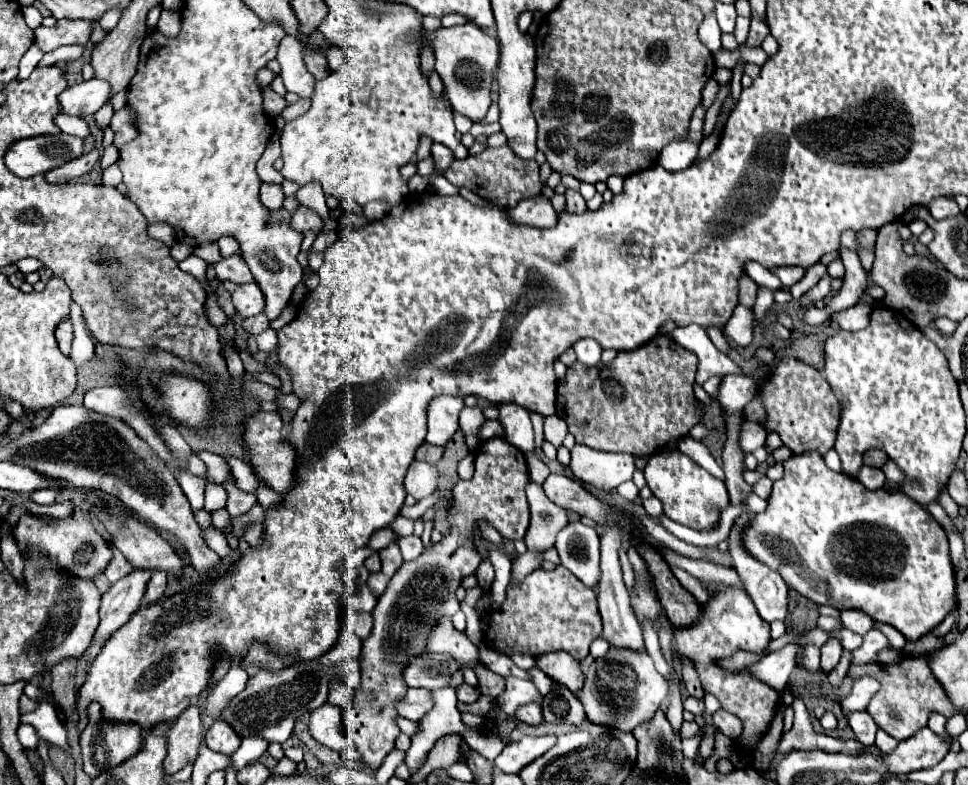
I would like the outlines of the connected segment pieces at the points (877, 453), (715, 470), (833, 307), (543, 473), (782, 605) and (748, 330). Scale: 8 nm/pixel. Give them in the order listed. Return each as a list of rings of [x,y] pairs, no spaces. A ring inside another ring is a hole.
[[[870,449],[864,453],[864,463],[870,467],[882,467],[888,461],[888,455],[880,449]]]
[[[682,437],[680,443],[678,443],[678,449],[682,449],[686,455],[692,455],[692,459],[696,459],[700,463],[700,467],[704,467],[714,477],[724,481],[724,469],[714,461],[714,457],[710,455],[708,447],[702,441],[694,441],[690,437]]]
[[[840,247],[840,257],[846,267],[846,275],[840,293],[834,295],[832,301],[828,303],[830,311],[842,311],[856,305],[866,289],[866,271],[858,263],[858,255],[846,247]]]
[[[530,451],[530,453],[526,453],[526,463],[528,463],[528,471],[530,471],[530,479],[534,481],[534,483],[538,483],[538,485],[542,485],[544,481],[546,481],[546,477],[550,475],[550,469],[548,469],[548,465],[534,453],[534,451]]]
[[[750,511],[750,513],[742,513],[742,515],[734,521],[732,531],[730,531],[730,539],[728,539],[728,543],[730,543],[730,555],[732,555],[732,559],[734,559],[734,569],[738,571],[740,579],[742,579],[742,583],[744,583],[744,589],[746,589],[748,595],[752,597],[752,601],[754,601],[760,617],[762,617],[764,621],[772,623],[772,621],[776,621],[776,619],[784,619],[786,613],[788,613],[788,587],[786,587],[784,579],[778,575],[778,571],[766,567],[762,561],[758,561],[754,555],[750,555],[750,553],[746,551],[746,547],[744,547],[744,539],[742,539],[742,537],[744,537],[744,531],[746,531],[746,527],[752,523],[754,517],[756,517],[756,513]]]
[[[738,305],[734,309],[730,321],[726,323],[726,337],[732,339],[736,345],[746,347],[752,341],[752,321],[754,321],[752,311]]]

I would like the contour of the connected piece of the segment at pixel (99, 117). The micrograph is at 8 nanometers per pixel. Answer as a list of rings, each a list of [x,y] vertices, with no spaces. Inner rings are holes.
[[[109,102],[102,106],[95,114],[95,120],[98,126],[103,130],[104,127],[107,127],[111,121],[111,118],[114,114],[114,109],[112,104]]]

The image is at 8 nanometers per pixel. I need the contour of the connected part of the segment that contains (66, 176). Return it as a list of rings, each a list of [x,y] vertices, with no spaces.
[[[92,149],[88,155],[82,155],[80,159],[74,159],[70,163],[66,163],[64,167],[56,167],[54,171],[48,171],[46,173],[46,181],[54,183],[54,185],[68,183],[68,181],[72,181],[72,179],[88,173],[92,169],[92,165],[98,161],[98,157],[100,157],[98,151]]]

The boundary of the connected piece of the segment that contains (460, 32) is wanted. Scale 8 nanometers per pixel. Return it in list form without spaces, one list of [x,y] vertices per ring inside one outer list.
[[[466,23],[450,29],[440,27],[436,31],[420,29],[414,35],[414,43],[418,49],[432,49],[436,57],[436,71],[444,81],[444,89],[454,111],[470,117],[472,121],[480,121],[492,103],[490,85],[494,81],[492,71],[498,65],[498,41],[488,37],[474,23]]]

